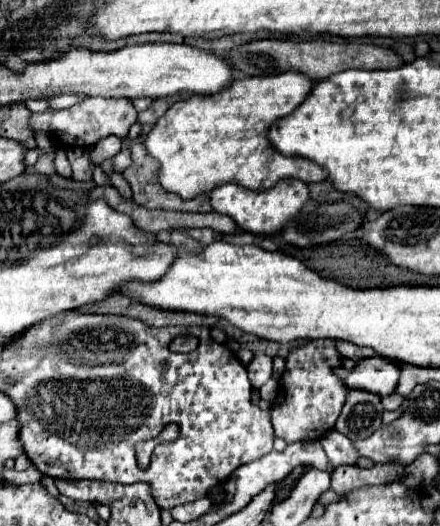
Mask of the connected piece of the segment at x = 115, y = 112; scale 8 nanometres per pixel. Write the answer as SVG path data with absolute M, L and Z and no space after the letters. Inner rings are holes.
M83 97L77 105L69 109L47 109L43 113L31 113L29 127L33 133L51 133L63 145L71 147L93 147L99 139L107 135L127 137L129 127L135 123L137 111L133 109L129 99L105 99L105 97Z

